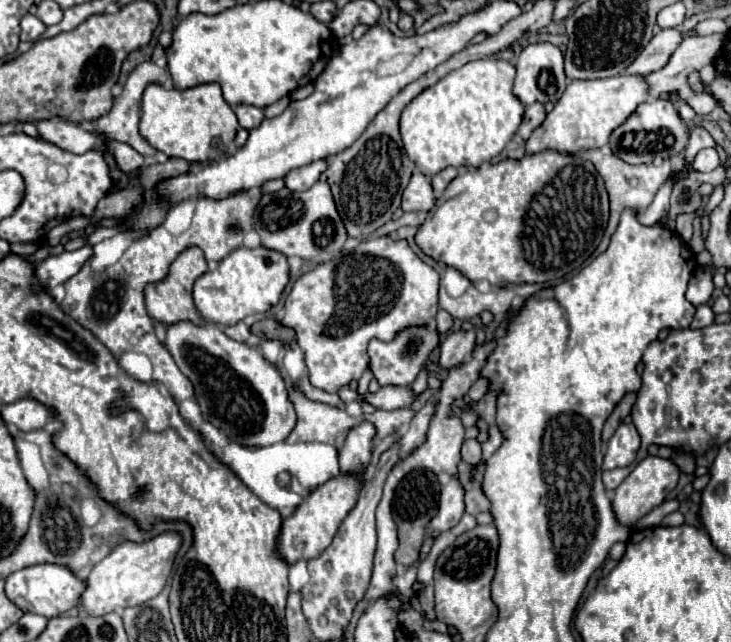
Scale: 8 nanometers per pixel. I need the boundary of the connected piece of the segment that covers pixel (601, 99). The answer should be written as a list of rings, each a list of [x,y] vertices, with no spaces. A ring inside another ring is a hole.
[[[619,74],[619,76],[611,76],[611,78],[603,78],[603,80],[573,80],[567,86],[561,100],[555,104],[555,108],[547,114],[543,124],[533,130],[529,140],[525,140],[525,154],[537,154],[537,152],[543,152],[549,148],[557,150],[557,152],[579,152],[579,150],[589,150],[589,148],[601,148],[607,144],[609,134],[619,124],[623,124],[625,118],[631,112],[635,112],[635,108],[645,100],[647,100],[647,84],[641,76]]]

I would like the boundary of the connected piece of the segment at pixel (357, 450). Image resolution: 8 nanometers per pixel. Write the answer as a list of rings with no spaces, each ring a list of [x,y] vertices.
[[[361,422],[351,428],[345,444],[339,450],[339,468],[341,474],[357,474],[363,476],[365,468],[371,460],[371,440],[375,436],[375,428],[371,422]]]

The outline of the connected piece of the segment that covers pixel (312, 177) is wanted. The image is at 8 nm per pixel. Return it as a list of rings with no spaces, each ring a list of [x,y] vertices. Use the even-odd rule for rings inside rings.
[[[321,158],[321,162],[311,162],[309,166],[301,166],[297,170],[291,170],[285,176],[285,186],[289,186],[289,190],[299,192],[299,190],[307,190],[311,188],[319,176],[327,170],[327,160]]]

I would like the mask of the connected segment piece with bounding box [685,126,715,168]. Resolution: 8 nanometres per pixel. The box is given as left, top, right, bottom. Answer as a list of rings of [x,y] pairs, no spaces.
[[[695,128],[693,132],[691,132],[691,136],[689,136],[689,144],[687,144],[687,150],[685,150],[685,154],[687,154],[687,164],[685,164],[685,168],[693,162],[693,156],[701,150],[701,148],[707,148],[707,146],[715,146],[715,140],[703,130],[703,128]]]

